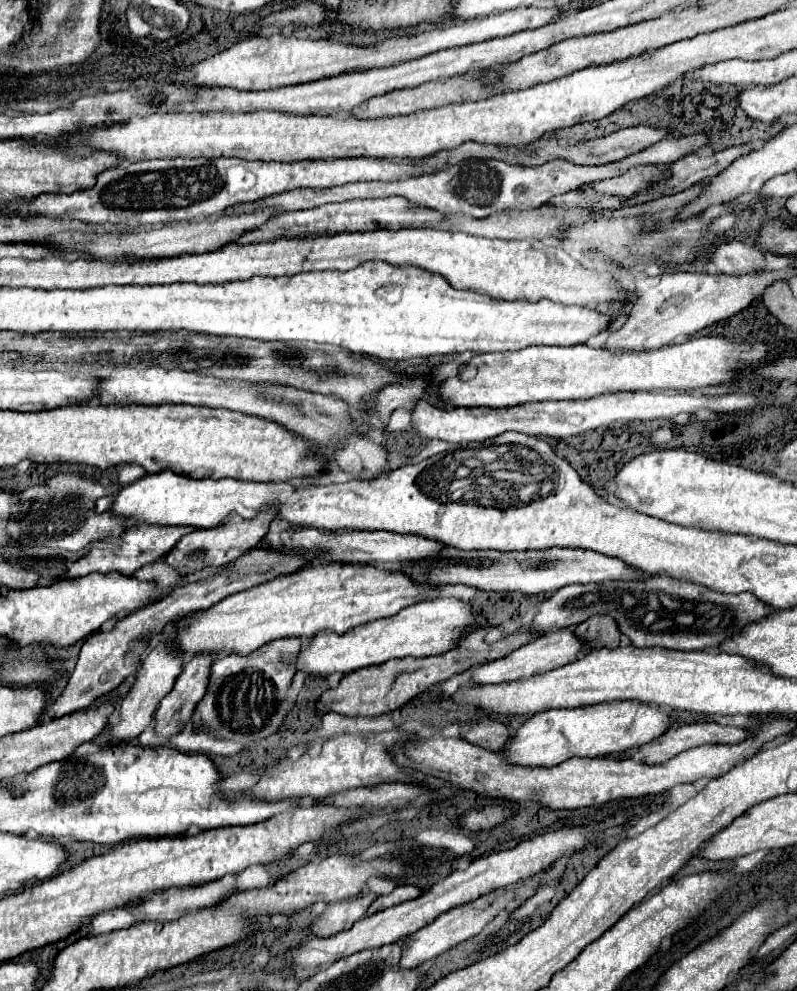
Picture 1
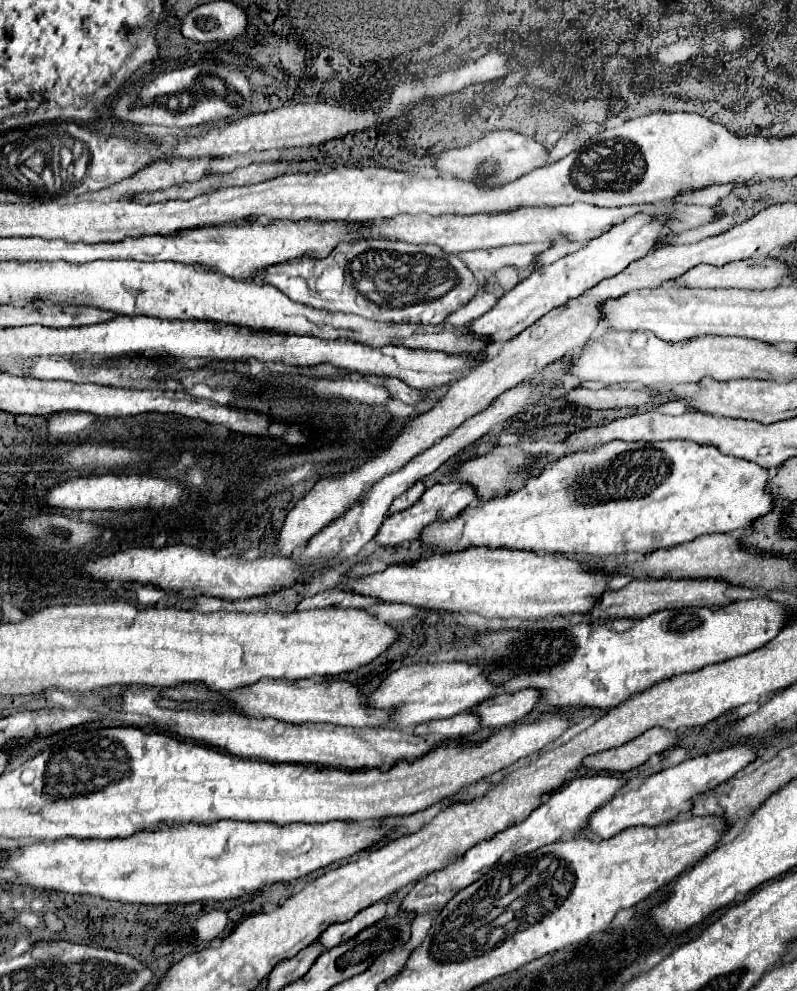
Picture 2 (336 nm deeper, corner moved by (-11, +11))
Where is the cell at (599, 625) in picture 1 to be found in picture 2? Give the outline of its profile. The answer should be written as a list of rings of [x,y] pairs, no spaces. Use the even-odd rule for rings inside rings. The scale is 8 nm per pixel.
[[[521,690],[515,694],[495,694],[469,712],[479,712],[479,720],[483,720],[481,728],[505,728],[509,724],[525,718],[533,706],[539,702],[537,690]]]

